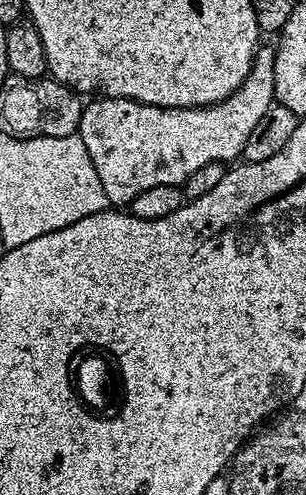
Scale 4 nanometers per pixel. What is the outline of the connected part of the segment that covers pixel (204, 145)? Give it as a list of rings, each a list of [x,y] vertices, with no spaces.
[[[267,44],[256,50],[249,76],[224,102],[211,106],[150,106],[132,98],[100,97],[88,101],[83,108],[77,131],[80,140],[97,168],[101,188],[105,188],[108,203],[115,208],[126,207],[141,192],[158,185],[182,187],[197,168],[210,161],[231,164],[242,155],[245,140],[261,116],[275,102],[273,88],[274,49]]]

